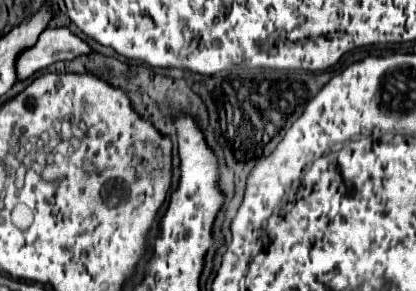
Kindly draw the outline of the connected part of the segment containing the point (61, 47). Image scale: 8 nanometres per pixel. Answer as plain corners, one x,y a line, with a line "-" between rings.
68,28
44,30
32,48
26,48
16,58
18,80
30,78
34,72
48,68
58,60
72,60
80,54
88,54
90,46
74,36

